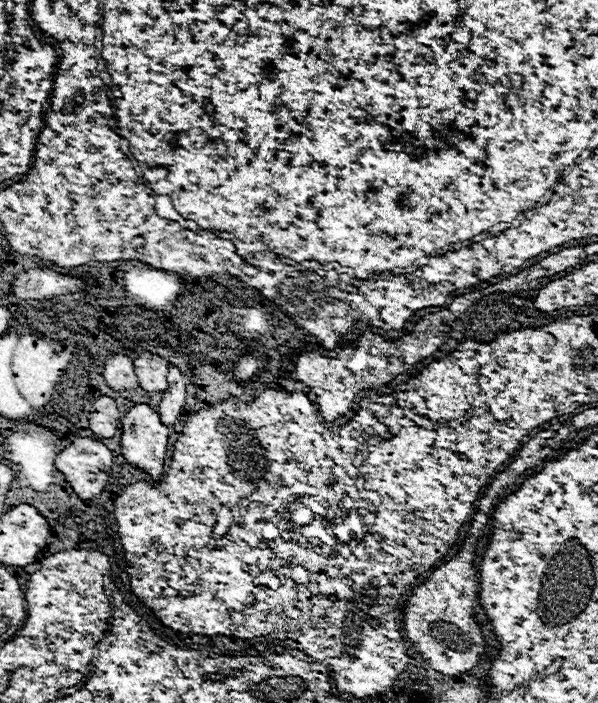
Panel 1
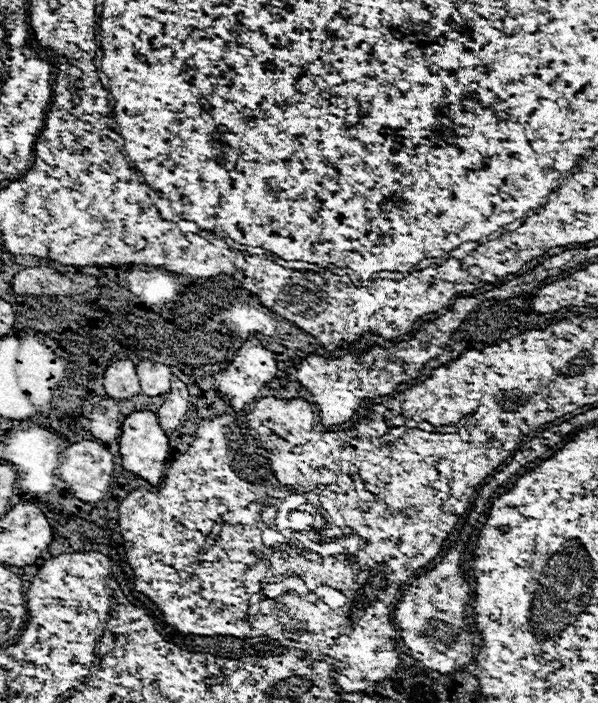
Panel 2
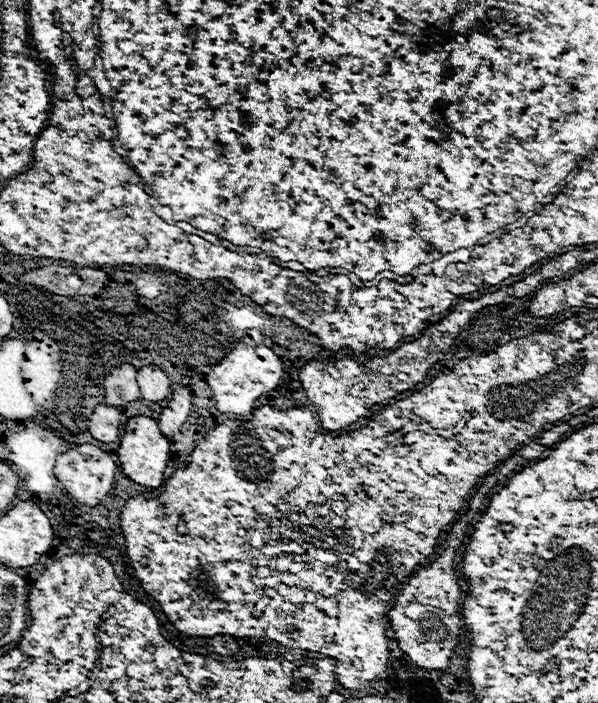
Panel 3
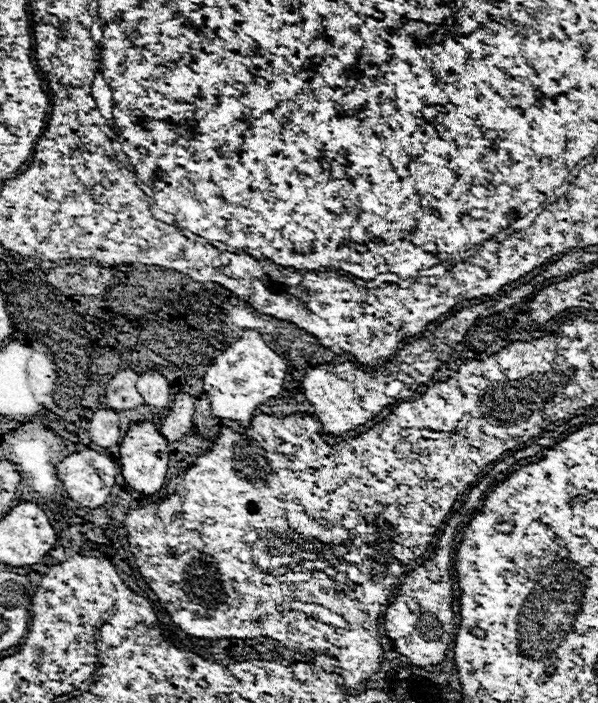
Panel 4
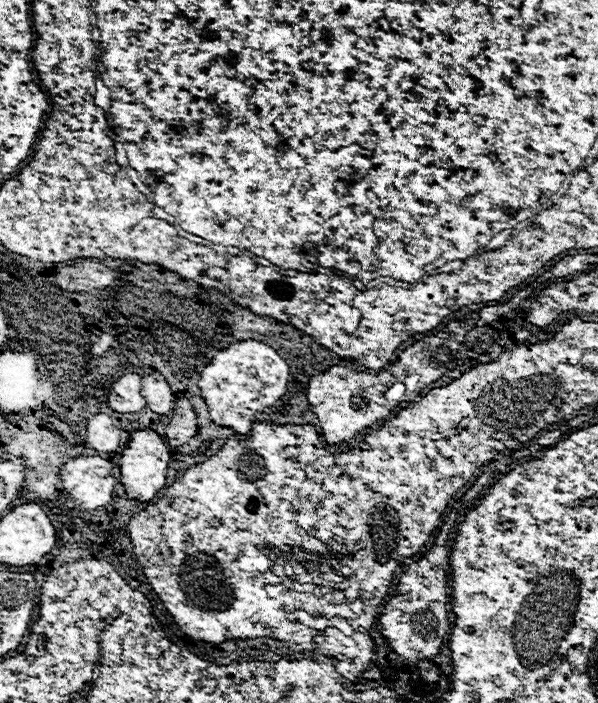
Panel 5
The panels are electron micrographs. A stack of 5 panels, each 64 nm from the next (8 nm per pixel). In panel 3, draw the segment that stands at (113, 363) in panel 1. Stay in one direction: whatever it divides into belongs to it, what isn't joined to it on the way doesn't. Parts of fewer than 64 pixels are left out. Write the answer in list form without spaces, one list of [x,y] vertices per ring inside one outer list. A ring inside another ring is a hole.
[[[130,364],[116,366],[104,380],[104,390],[106,396],[122,396],[122,398],[106,398],[106,404],[116,408],[128,406],[134,400],[142,400],[136,382],[136,368]]]

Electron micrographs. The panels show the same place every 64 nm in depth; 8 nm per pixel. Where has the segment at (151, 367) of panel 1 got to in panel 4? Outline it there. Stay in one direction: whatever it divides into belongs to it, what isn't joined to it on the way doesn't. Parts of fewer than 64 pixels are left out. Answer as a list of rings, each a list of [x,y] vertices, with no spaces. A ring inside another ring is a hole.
[[[156,370],[142,372],[138,378],[138,392],[142,394],[144,402],[152,408],[170,408],[170,382]]]

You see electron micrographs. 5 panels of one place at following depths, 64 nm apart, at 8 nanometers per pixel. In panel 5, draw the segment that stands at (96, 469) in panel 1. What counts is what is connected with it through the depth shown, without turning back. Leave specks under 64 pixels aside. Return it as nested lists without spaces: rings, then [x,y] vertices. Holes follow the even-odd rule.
[[[78,456],[64,464],[64,468],[60,470],[60,478],[62,478],[64,490],[72,496],[72,500],[82,510],[98,510],[98,508],[106,508],[110,504],[114,484],[116,484],[116,478],[112,476],[110,460],[104,460],[100,456]]]

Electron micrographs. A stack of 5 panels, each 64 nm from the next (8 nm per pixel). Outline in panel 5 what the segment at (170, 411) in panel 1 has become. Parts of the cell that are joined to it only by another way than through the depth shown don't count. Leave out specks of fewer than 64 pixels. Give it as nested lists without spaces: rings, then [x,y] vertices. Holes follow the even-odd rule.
[[[178,398],[166,428],[166,440],[170,448],[184,446],[192,436],[196,436],[196,432],[198,432],[198,424],[196,424],[196,414],[192,404],[186,398]]]

